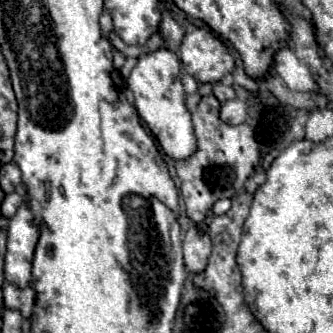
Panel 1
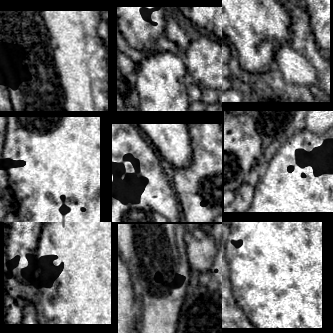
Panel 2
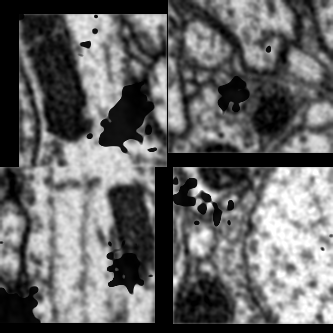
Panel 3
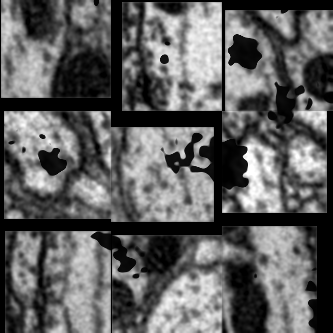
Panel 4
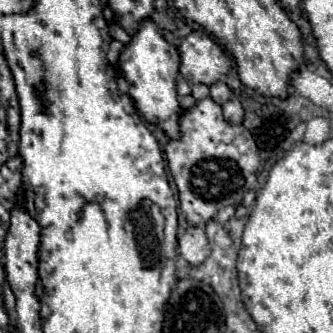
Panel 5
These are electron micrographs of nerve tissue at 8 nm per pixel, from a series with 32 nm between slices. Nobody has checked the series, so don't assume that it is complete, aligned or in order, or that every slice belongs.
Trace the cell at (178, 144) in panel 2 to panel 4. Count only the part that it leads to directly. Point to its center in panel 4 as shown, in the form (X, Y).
(257, 168)

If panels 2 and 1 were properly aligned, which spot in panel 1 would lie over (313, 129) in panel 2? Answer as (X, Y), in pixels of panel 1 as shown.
(311, 139)

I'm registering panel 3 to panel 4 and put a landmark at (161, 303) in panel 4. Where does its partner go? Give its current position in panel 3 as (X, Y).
(278, 171)

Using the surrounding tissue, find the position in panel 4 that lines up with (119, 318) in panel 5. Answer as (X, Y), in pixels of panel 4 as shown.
(8, 82)

